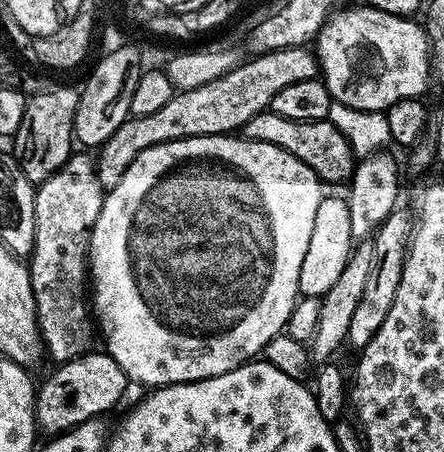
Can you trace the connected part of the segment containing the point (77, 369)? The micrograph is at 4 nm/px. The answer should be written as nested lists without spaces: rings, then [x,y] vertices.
[[[92,349],[86,355],[58,364],[54,370],[43,384],[38,384],[35,393],[35,421],[42,430],[44,427],[51,431],[47,433],[62,433],[90,419],[103,417],[106,411],[118,405],[119,398],[129,388],[121,365],[103,349]]]

